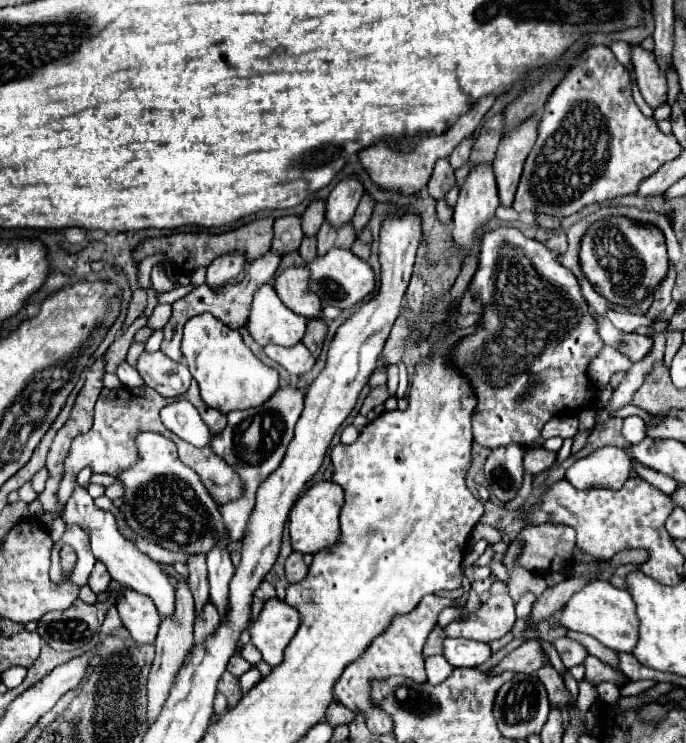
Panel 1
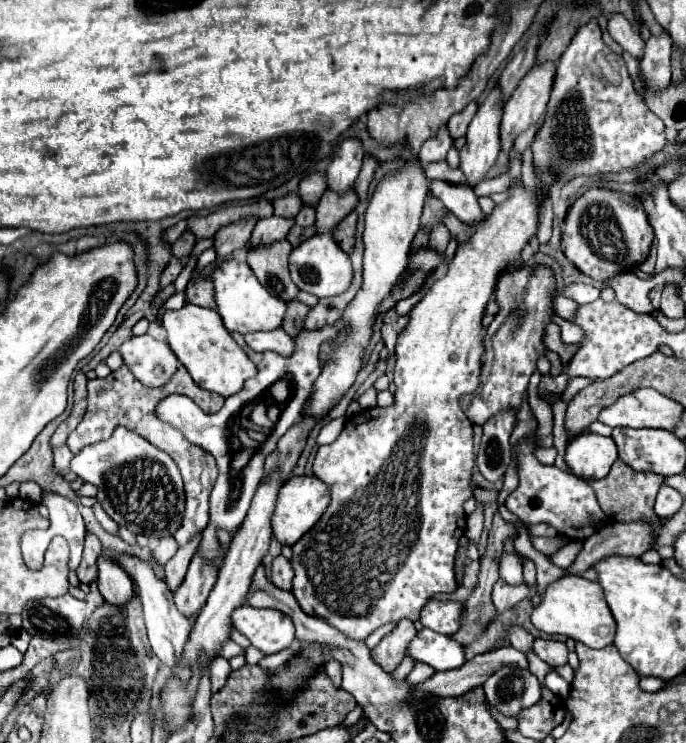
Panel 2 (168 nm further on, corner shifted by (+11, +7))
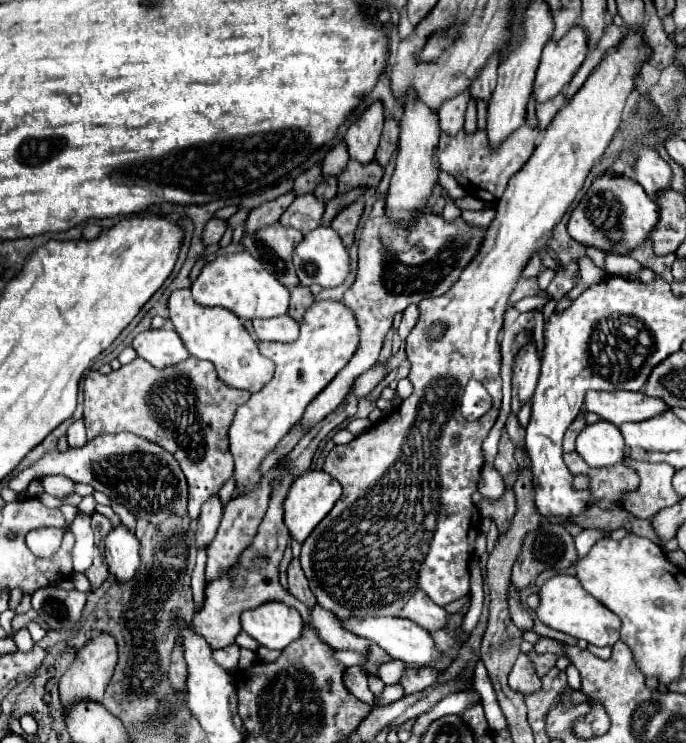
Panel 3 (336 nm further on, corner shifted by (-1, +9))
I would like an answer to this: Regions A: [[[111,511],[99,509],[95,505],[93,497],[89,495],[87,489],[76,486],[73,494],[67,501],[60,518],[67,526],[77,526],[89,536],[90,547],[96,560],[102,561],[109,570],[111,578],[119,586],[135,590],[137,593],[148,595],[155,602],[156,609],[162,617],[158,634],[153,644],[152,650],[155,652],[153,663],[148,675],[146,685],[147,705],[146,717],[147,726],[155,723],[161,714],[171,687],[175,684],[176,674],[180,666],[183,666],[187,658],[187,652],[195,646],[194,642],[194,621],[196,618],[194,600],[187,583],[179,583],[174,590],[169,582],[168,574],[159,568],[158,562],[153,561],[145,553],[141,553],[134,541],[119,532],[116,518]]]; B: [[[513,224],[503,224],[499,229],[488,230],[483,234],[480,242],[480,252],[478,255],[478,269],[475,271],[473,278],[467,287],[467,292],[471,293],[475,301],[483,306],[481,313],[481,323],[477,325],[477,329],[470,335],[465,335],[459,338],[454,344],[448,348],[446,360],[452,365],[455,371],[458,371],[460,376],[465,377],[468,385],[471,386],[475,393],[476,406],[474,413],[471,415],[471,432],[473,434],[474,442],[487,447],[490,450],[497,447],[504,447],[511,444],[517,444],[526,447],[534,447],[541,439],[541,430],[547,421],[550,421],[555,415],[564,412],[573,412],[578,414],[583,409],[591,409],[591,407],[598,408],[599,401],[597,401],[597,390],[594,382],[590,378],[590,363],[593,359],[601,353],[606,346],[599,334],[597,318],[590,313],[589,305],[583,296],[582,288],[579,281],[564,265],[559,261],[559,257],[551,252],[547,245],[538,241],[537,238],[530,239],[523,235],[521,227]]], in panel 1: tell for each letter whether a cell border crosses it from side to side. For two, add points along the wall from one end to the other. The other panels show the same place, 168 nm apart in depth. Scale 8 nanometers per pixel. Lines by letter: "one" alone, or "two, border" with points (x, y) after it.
A: two, border (175, 589), (173, 613), (162, 618)
B: one

